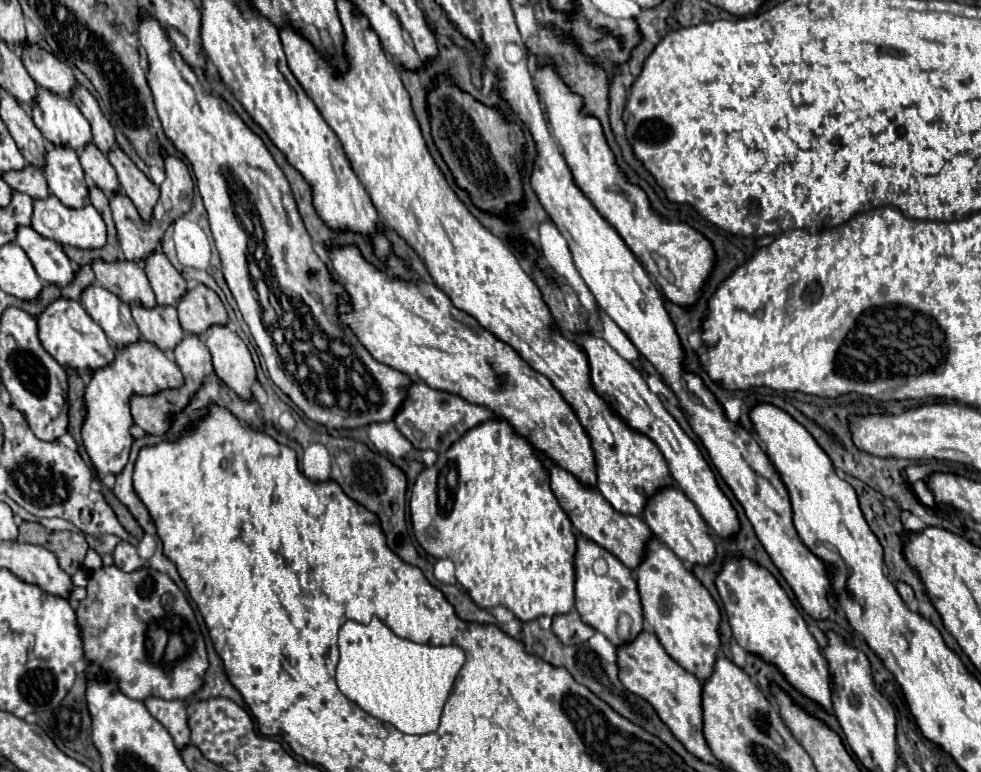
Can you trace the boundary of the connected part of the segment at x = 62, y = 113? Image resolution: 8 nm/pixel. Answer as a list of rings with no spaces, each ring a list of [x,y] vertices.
[[[37,88],[33,122],[51,144],[65,144],[65,148],[81,152],[93,142],[91,126],[73,100],[55,96],[43,88]]]

